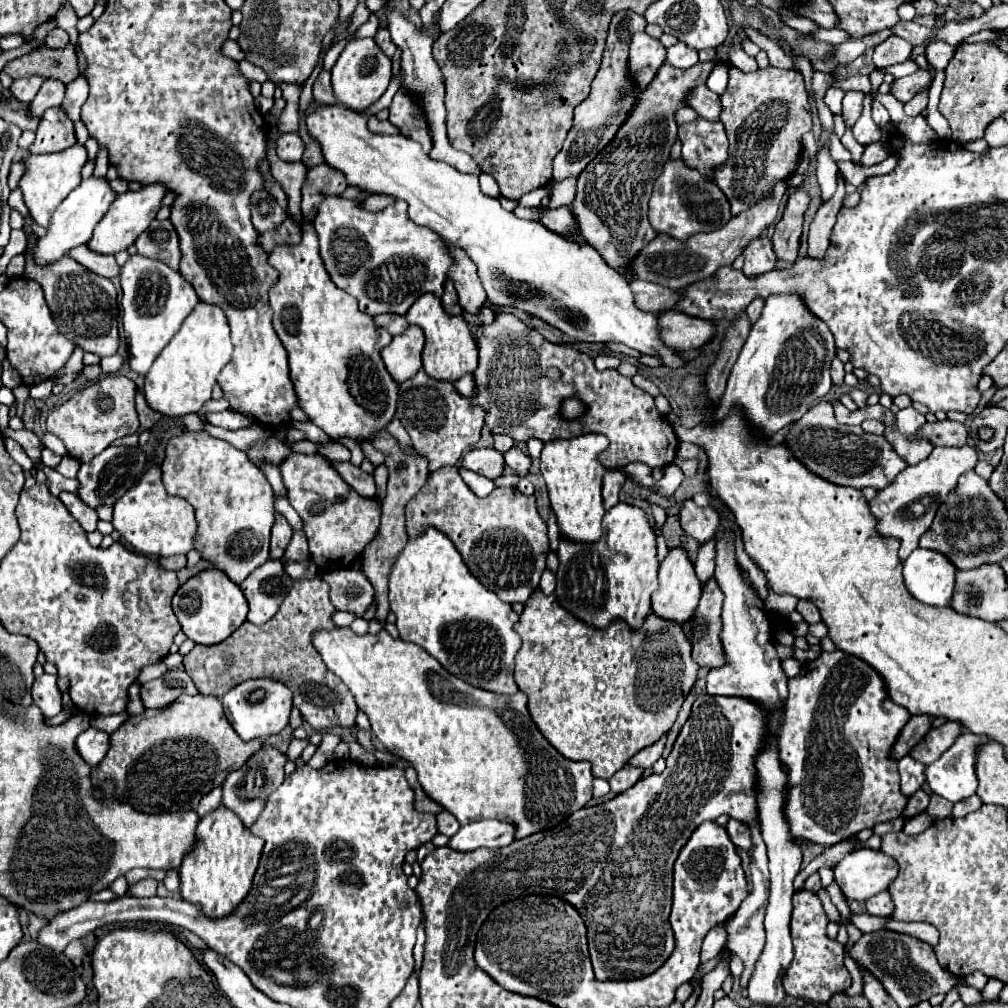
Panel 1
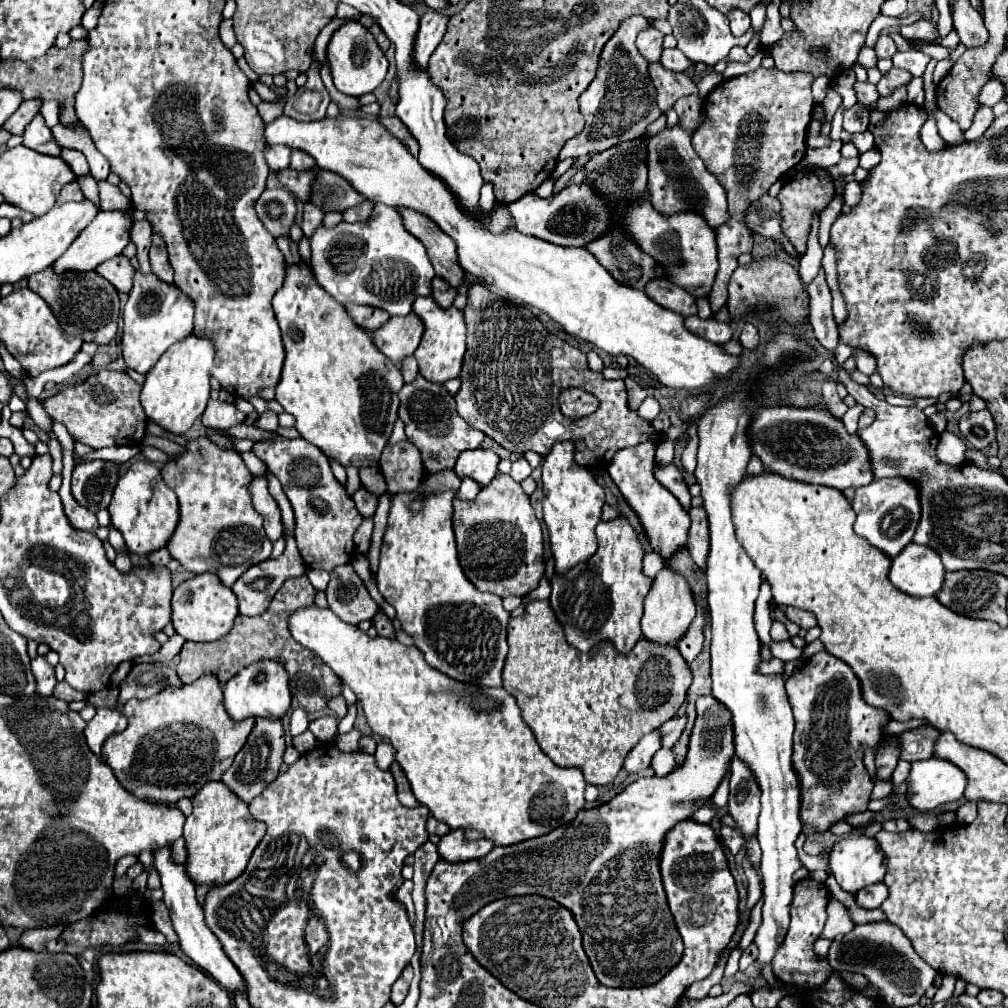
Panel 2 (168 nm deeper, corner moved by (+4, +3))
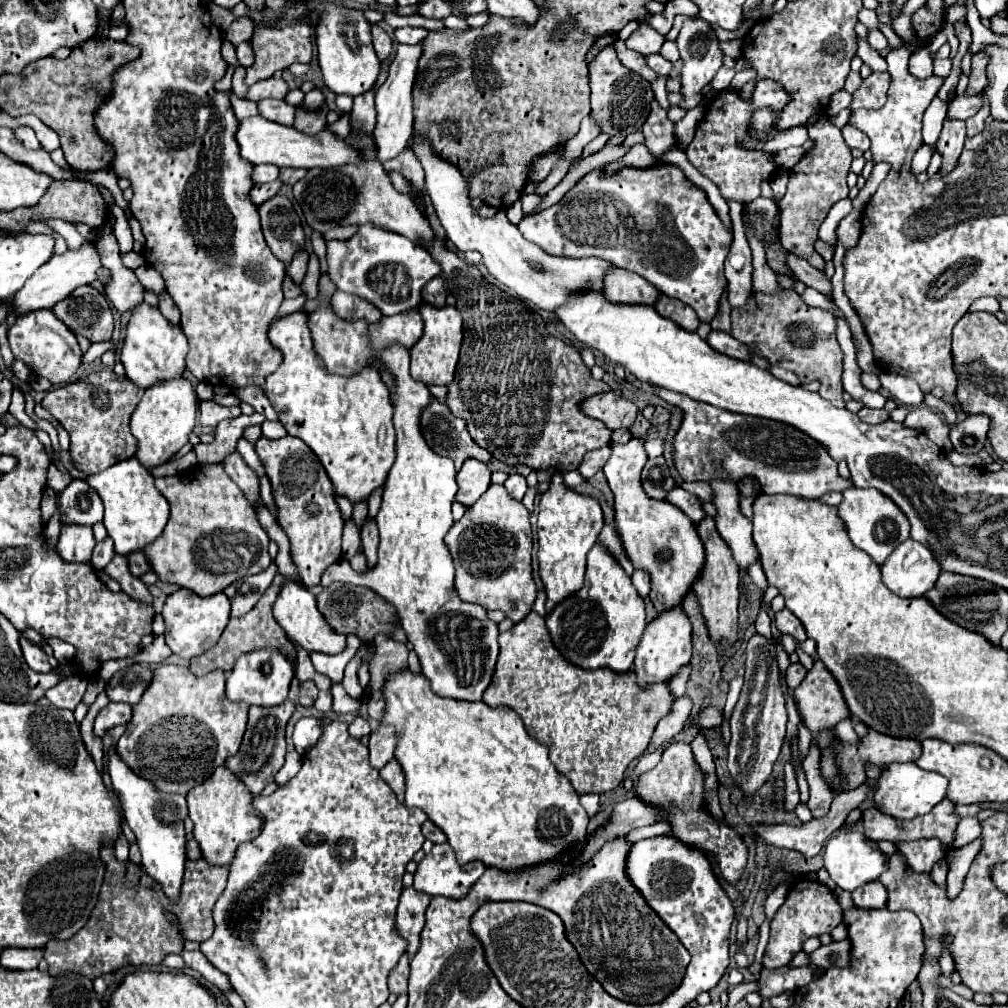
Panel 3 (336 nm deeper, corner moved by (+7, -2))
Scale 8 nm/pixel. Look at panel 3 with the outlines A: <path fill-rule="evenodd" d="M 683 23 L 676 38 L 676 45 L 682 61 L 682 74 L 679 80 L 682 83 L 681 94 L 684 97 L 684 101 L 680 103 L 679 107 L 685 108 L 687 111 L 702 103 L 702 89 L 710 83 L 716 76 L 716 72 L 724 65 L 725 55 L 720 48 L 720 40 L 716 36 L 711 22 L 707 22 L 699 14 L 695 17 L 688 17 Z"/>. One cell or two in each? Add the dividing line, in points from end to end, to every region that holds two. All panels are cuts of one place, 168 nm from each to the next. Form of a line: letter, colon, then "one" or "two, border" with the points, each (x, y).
A: one

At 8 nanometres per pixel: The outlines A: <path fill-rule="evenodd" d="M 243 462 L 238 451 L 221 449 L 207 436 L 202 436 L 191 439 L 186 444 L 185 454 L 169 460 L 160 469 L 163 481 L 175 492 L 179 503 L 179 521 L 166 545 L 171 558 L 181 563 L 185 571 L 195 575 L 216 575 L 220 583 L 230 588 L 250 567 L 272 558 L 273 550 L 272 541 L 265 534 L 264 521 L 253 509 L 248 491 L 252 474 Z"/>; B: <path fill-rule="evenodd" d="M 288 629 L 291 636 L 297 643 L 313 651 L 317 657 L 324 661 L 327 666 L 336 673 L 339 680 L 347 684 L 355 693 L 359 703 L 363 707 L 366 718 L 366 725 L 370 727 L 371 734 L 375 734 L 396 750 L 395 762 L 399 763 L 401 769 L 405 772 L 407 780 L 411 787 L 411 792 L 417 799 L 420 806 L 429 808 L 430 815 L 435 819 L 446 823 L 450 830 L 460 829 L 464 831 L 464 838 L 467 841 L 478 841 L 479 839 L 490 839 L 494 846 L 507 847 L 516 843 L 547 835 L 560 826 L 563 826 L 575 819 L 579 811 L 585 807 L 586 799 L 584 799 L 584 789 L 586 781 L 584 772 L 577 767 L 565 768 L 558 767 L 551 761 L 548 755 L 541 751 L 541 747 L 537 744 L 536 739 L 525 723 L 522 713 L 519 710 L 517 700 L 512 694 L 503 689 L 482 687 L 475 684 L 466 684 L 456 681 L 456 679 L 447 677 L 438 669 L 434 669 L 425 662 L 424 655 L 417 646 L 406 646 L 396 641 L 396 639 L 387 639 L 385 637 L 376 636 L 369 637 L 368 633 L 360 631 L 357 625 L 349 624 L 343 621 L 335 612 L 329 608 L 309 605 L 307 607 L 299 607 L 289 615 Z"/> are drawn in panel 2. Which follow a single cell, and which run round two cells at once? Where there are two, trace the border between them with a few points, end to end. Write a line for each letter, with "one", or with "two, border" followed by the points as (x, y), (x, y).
A: one
B: one

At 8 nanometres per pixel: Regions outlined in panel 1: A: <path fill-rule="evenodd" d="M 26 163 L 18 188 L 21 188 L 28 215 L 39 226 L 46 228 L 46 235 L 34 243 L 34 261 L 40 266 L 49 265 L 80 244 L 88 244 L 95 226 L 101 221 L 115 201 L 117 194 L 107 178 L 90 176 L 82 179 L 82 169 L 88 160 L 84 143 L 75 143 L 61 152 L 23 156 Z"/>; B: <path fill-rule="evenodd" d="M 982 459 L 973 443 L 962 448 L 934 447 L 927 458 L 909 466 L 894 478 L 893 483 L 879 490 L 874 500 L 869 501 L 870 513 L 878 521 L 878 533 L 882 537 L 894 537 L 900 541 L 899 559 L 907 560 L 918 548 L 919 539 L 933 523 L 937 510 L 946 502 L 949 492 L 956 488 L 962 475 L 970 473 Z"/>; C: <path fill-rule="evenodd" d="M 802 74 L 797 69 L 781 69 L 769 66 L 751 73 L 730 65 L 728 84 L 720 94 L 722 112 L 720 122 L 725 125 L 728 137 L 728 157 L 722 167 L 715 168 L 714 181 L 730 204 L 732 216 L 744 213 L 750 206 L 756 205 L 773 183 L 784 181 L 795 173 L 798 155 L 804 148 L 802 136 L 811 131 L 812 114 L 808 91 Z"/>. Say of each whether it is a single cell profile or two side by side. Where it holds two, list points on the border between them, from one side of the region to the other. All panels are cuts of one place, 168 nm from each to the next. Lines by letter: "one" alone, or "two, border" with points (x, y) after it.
A: two, border (82, 179), (56, 207), (47, 228)
B: one
C: one

